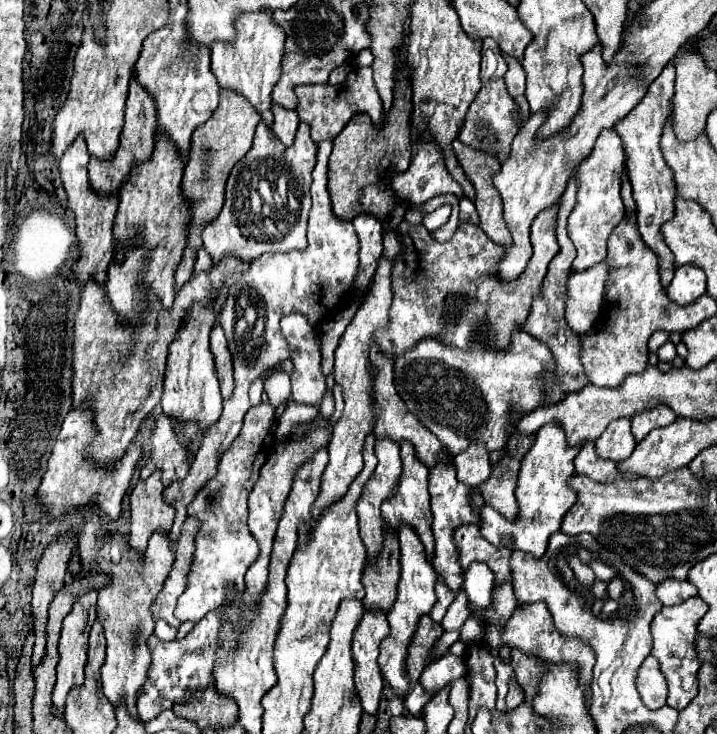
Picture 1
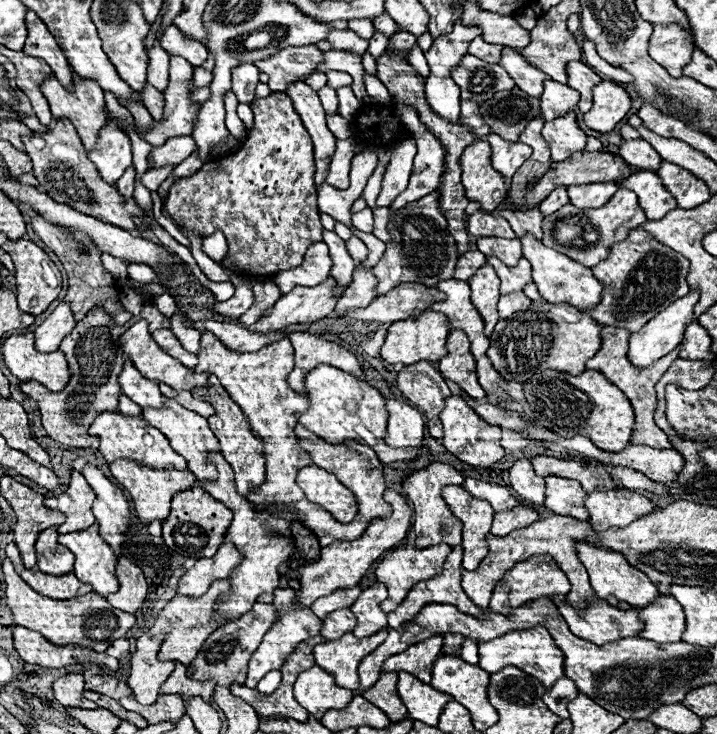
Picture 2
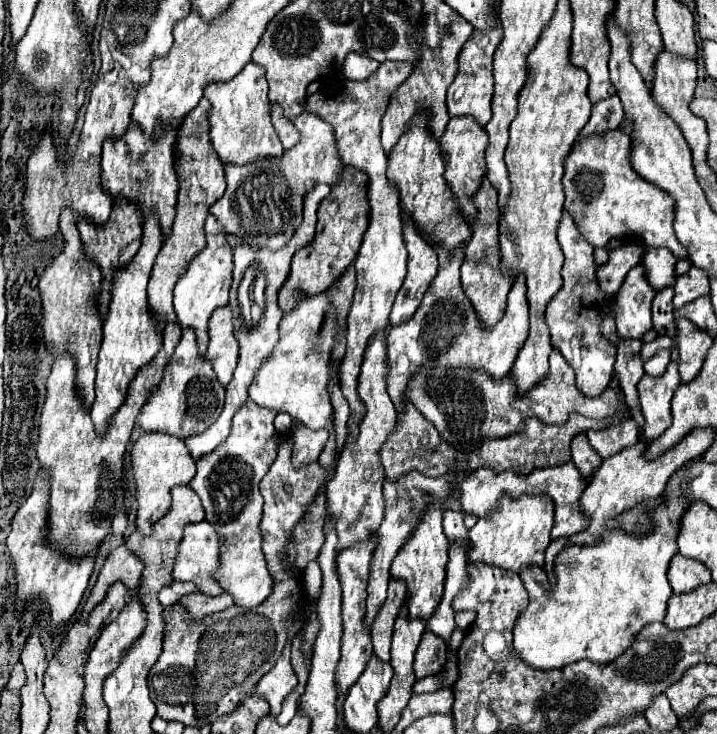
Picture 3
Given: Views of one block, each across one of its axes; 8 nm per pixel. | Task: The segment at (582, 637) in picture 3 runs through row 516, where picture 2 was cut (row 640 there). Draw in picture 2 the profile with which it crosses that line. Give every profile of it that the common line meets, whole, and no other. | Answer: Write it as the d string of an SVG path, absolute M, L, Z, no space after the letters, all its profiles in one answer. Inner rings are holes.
M662 596L658 598L658 602L654 602L654 606L646 606L646 610L640 610L640 620L644 622L644 630L640 632L640 636L660 644L680 642L686 630L684 612L670 596Z

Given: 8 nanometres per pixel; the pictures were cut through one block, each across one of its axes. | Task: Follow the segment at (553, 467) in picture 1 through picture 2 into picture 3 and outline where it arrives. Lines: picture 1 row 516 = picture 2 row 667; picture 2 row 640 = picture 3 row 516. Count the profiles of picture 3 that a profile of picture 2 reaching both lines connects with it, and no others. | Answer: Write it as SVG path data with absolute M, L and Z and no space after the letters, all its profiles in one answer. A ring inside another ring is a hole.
M504 494L502 502L498 502L498 510L494 510L490 518L478 518L474 528L468 532L472 540L472 550L468 558L474 562L480 560L514 572L518 572L524 564L544 566L544 550L552 542L550 538L552 524L554 524L554 502L548 494L520 496L520 498L508 498L508 494Z

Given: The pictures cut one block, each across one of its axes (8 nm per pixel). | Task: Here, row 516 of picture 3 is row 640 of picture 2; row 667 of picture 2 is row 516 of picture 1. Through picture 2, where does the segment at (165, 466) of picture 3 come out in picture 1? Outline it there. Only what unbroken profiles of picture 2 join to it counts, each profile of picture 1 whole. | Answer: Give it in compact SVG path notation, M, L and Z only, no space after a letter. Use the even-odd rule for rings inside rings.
M152 472L148 480L140 480L130 494L130 546L138 552L146 550L148 538L156 530L170 530L174 522L174 506L162 498L162 476Z

